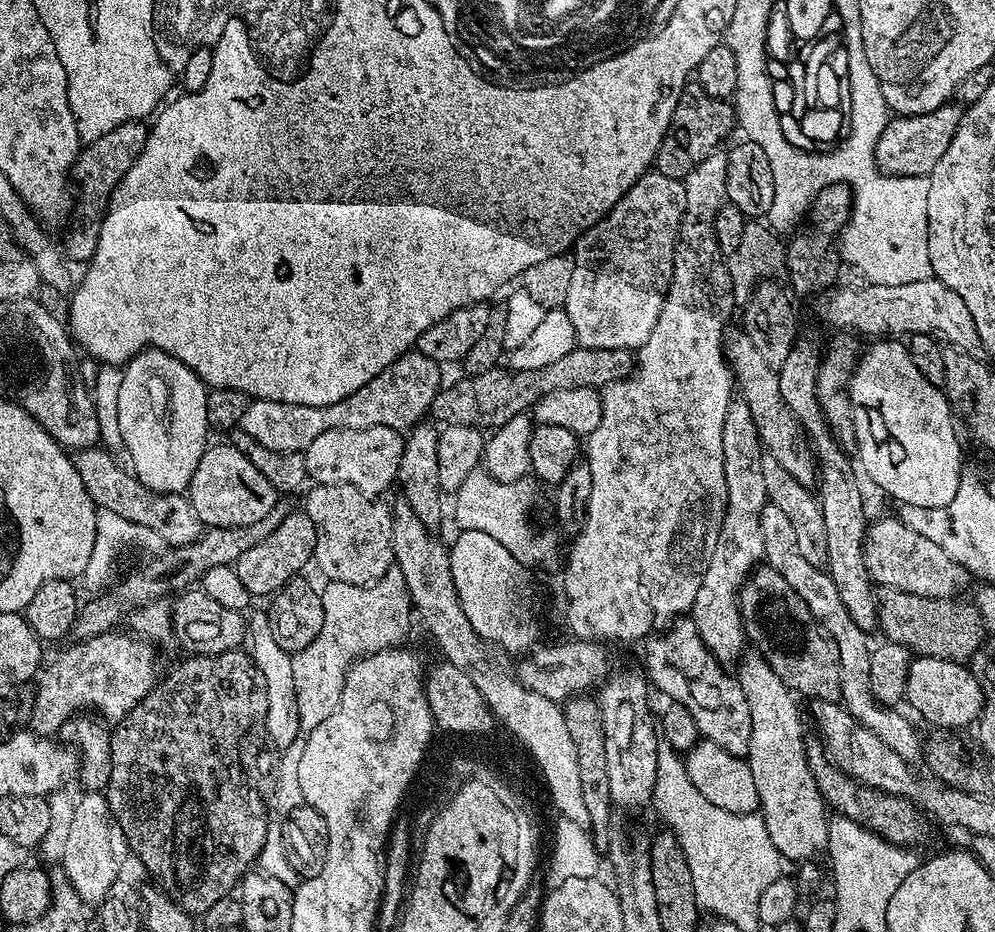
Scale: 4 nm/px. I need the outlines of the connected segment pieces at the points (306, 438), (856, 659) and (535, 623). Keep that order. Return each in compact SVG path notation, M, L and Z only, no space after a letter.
M415 350L408 352L405 356L399 356L378 378L370 378L362 390L354 390L350 398L342 398L342 402L334 402L330 406L302 406L301 404L287 404L286 402L274 402L273 400L252 400L248 405L246 414L242 418L240 428L250 438L254 438L266 450L275 452L298 452L303 453L305 448L318 438L318 434L326 434L326 430L366 430L374 426L386 426L397 430L408 430L417 422L423 421L429 415L432 407L432 399L442 387L440 381L441 365L435 364L426 354Z
M768 502L760 512L760 531L762 532L762 546L764 547L763 559L767 567L778 570L786 582L802 598L810 610L813 621L819 624L821 629L826 633L828 639L838 646L838 658L840 659L840 700L851 716L866 730L870 730L898 754L898 758L909 762L916 762L922 756L922 739L916 733L916 728L903 716L902 713L896 712L895 707L885 706L880 703L874 695L870 686L870 651L869 637L850 618L850 610L842 606L842 598L836 589L836 583L832 581L831 575L824 568L814 566L798 554L798 542L794 538L794 526L790 526L790 518Z
M466 528L457 533L456 541L448 548L450 574L470 626L489 645L498 644L508 652L527 653L540 636L536 584L528 573L529 565L518 562L502 542L490 538L490 534L482 534L482 530Z

